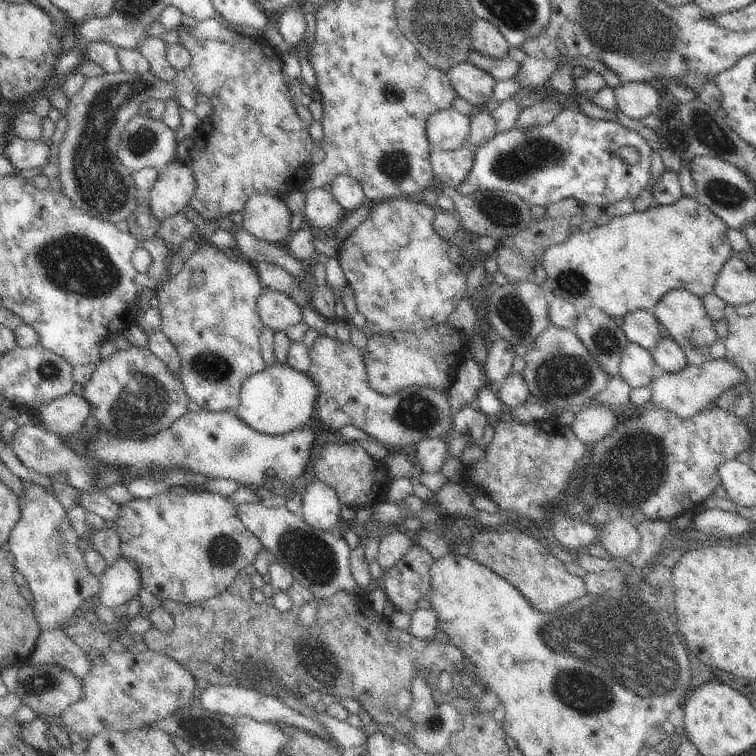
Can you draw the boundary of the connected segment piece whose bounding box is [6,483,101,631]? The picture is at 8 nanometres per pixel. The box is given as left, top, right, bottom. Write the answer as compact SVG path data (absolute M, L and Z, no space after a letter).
M33 483L24 484L27 491L25 498L20 498L21 517L11 530L6 544L14 555L15 568L22 573L32 592L33 615L42 631L64 629L70 622L78 621L86 607L90 606L101 591L101 579L98 578L85 563L85 551L80 549L78 533L73 529L67 515L55 494L49 493L44 487Z

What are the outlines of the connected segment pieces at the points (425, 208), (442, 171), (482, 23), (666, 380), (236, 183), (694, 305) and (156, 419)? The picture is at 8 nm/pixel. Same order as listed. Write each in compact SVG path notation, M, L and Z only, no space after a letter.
M415 197L390 199L383 203L370 204L370 207L372 210L367 219L360 223L360 225L342 241L337 254L339 265L342 267L345 277L347 278L347 284L354 291L354 296L357 302L357 310L362 312L367 320L367 327L365 330L369 335L395 332L415 333L446 321L448 316L454 312L454 309L458 306L458 302L460 302L464 295L467 277L464 272L461 271L461 267L456 266L456 264L454 264L448 257L448 248L450 247L449 242L442 240L442 238L440 238L440 236L438 236L432 228L432 221L436 216L437 209L430 205L426 205L421 199Z
M467 145L451 151L436 147L430 152L433 176L452 188L456 188L466 180L472 170L474 159L474 150Z
M478 17L470 27L471 46L484 56L506 57L510 47L504 35L487 20Z
M726 357L707 358L701 365L686 365L675 373L657 372L651 382L651 401L661 409L671 410L683 419L713 407L719 398L731 388L750 380L737 364Z
M181 24L177 28L177 32L180 36L180 43L182 43L191 54L190 64L180 73L180 76L190 81L190 84L194 87L194 91L210 98L210 102L212 102L213 106L212 112L206 120L206 123L202 125L194 135L194 147L189 153L189 162L196 177L197 187L195 188L193 197L190 199L188 209L198 212L203 220L217 222L219 218L228 218L228 216L232 216L232 214L236 214L236 212L243 212L248 199L253 194L262 193L268 196L284 198L291 192L300 190L306 184L307 176L314 165L311 162L312 148L314 148L316 144L310 138L309 130L311 123L302 120L302 118L294 112L294 108L292 108L290 92L296 92L296 94L298 94L298 92L296 88L292 88L292 85L287 82L288 78L282 73L283 61L281 57L278 56L276 52L274 53L274 56L264 54L264 52L262 52L263 46L261 38L256 38L251 42L248 39L246 42L242 42L241 40L229 42L219 41L218 39L200 40L192 35L192 29L184 24Z
M674 289L667 292L655 306L654 314L661 326L668 329L672 337L684 350L707 350L719 338L717 322L710 318L703 302L695 294L686 289Z
M130 345L100 359L82 396L90 405L90 414L97 418L98 429L110 431L120 438L154 436L176 422L188 411L186 394L179 373L173 373L149 347Z

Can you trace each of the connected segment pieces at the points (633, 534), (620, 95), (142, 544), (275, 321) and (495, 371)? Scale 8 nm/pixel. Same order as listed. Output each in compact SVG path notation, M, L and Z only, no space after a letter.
M618 517L599 528L598 542L617 559L624 560L640 544L638 529L624 517Z
M627 81L614 89L617 110L630 118L640 120L649 114L657 114L661 108L659 87L642 81Z
M202 491L189 492L177 496L174 493L164 492L151 497L135 497L119 507L121 514L111 523L111 525L116 528L120 539L121 556L133 560L138 565L143 588L154 594L154 596L162 602L166 599L170 599L181 603L193 603L217 597L221 592L224 592L232 582L234 582L238 573L251 570L250 568L254 562L255 556L260 548L262 548L260 539L254 533L251 533L240 520L239 514L237 513L238 505L234 502L230 502L228 497L223 497L218 493Z
M265 288L258 303L259 315L264 326L284 331L302 321L302 309L289 295Z
M502 337L491 344L487 351L485 364L486 378L488 378L486 384L489 388L491 388L491 382L492 384L502 384L503 380L512 373L512 362L516 356L514 347L512 343Z

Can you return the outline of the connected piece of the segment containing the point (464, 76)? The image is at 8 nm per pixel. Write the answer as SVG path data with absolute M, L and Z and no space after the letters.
M462 61L448 70L452 88L472 104L476 110L485 109L492 100L496 81L490 74L476 68L468 61Z

